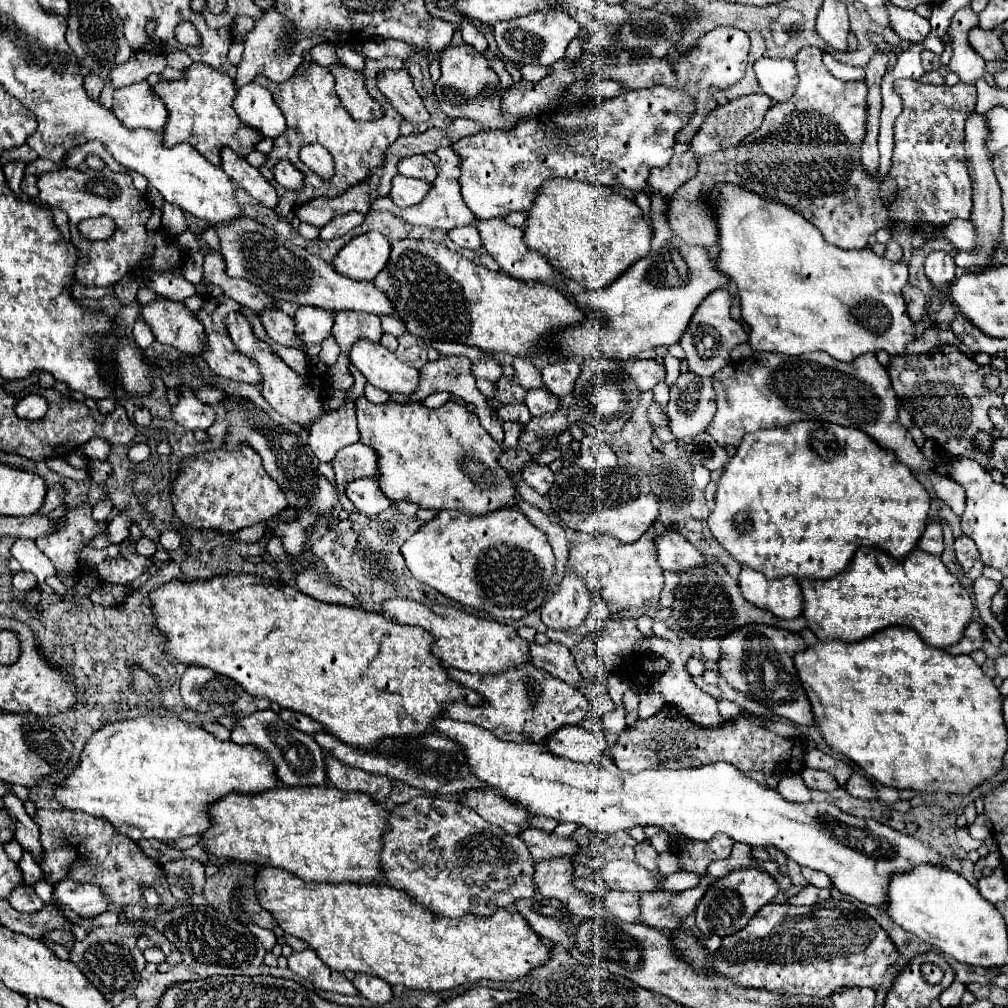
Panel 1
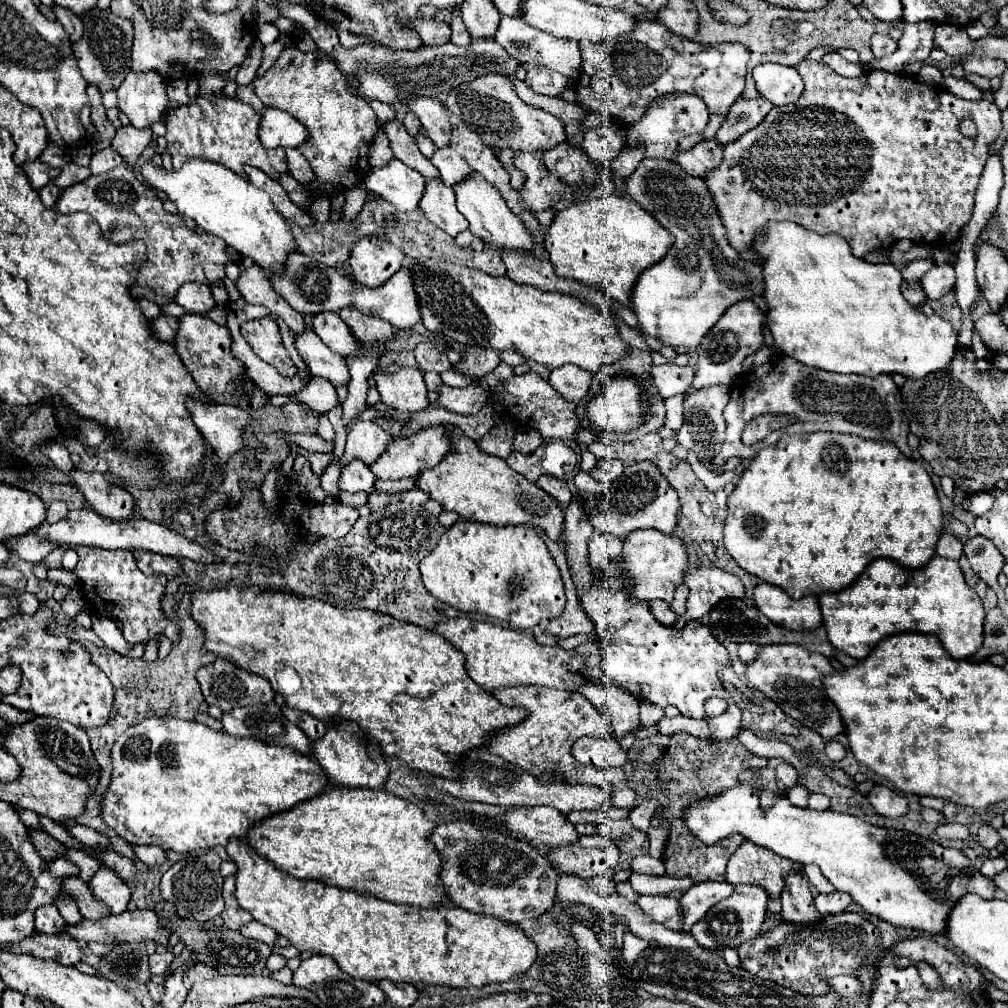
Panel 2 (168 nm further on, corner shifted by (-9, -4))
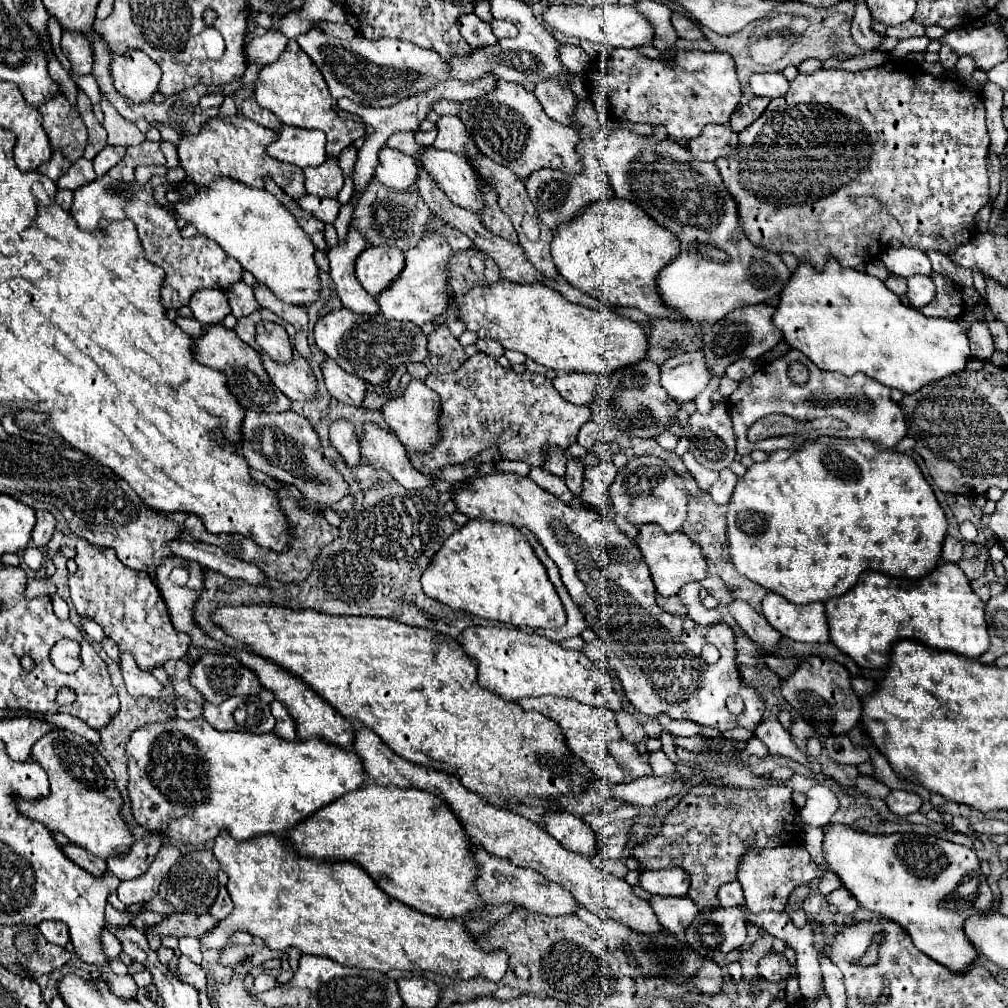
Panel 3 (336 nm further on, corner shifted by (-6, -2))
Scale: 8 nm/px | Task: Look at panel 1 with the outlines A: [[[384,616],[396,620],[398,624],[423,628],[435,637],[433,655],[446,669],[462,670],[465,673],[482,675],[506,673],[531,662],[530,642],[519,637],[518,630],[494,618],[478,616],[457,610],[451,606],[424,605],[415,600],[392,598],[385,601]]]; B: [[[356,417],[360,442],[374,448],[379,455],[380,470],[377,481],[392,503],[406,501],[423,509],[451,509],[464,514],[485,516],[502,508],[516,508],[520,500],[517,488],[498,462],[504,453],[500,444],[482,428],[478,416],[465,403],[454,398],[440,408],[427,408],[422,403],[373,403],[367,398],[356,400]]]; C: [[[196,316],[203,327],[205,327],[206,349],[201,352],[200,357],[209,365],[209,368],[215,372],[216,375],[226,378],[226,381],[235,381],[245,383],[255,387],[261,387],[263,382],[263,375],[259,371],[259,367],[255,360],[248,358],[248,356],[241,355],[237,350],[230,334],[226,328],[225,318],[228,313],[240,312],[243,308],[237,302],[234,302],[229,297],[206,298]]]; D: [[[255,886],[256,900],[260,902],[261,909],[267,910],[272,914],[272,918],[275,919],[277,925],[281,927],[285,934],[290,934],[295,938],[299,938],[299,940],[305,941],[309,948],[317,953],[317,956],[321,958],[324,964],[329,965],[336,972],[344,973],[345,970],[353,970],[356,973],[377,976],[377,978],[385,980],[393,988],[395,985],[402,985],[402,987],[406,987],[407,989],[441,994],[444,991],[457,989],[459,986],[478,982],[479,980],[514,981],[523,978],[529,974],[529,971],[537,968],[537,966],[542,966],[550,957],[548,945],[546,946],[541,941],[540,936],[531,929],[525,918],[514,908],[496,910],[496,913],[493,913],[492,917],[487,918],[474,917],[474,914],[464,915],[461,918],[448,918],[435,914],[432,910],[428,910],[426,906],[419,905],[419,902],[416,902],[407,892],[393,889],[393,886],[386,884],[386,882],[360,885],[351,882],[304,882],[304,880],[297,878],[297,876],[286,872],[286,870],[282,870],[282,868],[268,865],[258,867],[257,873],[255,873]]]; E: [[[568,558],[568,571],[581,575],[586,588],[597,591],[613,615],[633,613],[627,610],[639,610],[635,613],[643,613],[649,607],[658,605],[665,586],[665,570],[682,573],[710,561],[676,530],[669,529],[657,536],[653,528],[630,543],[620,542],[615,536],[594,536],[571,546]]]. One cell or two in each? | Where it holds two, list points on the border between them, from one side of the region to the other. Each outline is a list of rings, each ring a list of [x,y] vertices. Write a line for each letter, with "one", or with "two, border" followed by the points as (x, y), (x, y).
A: one
B: one
C: one
D: one
E: two, border (658, 536), (655, 539), (656, 561), (665, 569)

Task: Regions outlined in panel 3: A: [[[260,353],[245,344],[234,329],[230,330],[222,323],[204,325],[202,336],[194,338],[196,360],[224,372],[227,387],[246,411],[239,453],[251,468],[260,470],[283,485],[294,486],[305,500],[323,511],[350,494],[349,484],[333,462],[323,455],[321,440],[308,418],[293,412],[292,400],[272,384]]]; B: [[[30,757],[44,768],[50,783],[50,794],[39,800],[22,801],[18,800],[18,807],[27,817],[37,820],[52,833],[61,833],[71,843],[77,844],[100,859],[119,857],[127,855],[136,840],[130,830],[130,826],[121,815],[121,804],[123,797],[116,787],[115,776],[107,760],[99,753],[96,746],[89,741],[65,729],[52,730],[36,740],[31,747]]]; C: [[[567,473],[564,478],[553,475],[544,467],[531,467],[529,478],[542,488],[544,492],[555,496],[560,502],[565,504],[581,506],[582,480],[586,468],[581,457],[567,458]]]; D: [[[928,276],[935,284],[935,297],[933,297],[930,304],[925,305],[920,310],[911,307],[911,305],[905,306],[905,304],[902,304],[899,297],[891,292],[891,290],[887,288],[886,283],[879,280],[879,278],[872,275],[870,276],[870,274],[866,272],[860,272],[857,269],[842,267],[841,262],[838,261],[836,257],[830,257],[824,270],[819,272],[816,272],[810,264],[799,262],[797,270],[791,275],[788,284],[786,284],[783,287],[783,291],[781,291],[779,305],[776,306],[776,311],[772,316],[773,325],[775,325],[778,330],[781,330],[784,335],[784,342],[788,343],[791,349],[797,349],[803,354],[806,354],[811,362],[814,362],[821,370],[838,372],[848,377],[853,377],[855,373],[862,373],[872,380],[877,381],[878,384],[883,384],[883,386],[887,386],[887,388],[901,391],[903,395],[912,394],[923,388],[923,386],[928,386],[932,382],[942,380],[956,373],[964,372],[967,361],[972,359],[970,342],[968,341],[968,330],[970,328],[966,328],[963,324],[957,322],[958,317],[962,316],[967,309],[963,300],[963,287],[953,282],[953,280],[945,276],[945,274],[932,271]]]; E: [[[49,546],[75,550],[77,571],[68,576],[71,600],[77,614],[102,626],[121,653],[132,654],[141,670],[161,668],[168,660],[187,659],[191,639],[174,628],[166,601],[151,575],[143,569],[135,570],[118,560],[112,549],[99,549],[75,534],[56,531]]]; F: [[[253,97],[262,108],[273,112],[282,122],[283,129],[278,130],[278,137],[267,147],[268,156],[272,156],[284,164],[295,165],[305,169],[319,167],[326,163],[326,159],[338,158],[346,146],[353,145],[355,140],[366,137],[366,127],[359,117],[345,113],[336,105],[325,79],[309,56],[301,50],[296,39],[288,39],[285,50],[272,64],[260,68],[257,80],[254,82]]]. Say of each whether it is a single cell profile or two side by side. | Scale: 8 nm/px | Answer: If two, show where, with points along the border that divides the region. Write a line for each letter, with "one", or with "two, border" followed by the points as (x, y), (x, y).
A: two, border (291, 410), (279, 412), (246, 411)
B: one
C: two, border (564, 478), (564, 483), (574, 496), (572, 504)
D: two, border (921, 310), (927, 316), (956, 321)
E: one
F: two, border (284, 125), (319, 129), (325, 136), (325, 154), (327, 158)

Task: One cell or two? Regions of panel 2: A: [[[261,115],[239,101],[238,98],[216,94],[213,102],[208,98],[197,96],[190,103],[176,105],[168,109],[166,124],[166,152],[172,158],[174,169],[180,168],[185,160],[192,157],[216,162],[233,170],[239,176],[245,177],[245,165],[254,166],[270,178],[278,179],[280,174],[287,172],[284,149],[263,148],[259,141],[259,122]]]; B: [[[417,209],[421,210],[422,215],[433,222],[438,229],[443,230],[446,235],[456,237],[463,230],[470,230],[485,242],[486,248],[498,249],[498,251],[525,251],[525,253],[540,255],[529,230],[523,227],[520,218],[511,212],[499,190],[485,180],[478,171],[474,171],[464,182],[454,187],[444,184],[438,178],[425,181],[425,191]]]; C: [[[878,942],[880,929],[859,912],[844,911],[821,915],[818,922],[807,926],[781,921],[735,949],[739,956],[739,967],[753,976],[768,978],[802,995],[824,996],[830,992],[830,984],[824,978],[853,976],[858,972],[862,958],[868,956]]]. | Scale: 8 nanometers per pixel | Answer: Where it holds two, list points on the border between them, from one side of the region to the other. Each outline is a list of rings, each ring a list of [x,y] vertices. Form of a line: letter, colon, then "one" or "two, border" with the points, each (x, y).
A: one
B: two, border (453, 187), (455, 205), (467, 221), (467, 229)
C: one

